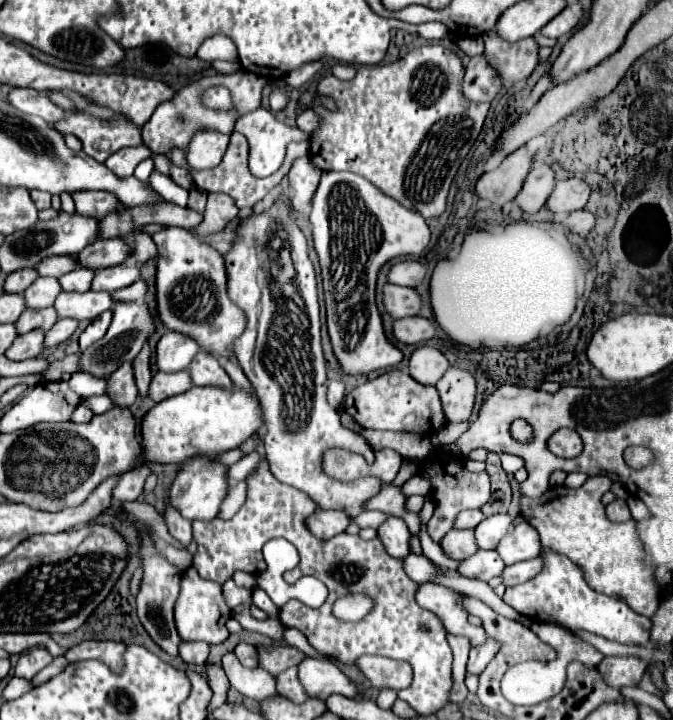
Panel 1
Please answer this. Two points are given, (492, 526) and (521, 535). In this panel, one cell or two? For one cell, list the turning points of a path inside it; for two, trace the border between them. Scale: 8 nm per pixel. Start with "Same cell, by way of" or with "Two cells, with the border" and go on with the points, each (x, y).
Two cells, with the border (495, 550), (495, 547), (497, 547), (499, 541), (508, 532), (511, 532), (514, 529), (514, 526)

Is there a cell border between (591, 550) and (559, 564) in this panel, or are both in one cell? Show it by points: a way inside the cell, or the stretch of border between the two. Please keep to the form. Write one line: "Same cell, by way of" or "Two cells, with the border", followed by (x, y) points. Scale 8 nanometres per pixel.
Two cells, with the border (542, 546), (552, 549), (557, 553), (565, 554), (572, 562), (575, 562), (577, 567), (581, 568), (587, 585), (591, 589), (598, 591)

